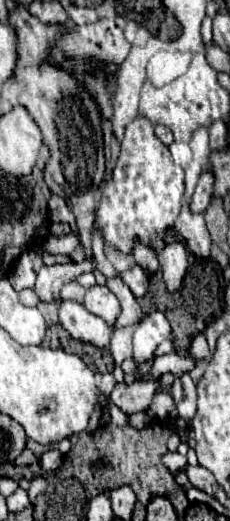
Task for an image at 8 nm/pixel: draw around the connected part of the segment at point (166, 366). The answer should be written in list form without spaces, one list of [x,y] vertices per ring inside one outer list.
[[[178,353],[162,355],[154,361],[150,375],[144,377],[144,379],[156,379],[164,373],[172,373],[176,379],[180,379],[184,373],[190,373],[194,369],[194,365],[196,365],[196,361],[190,355],[184,355],[184,357],[180,357]]]

